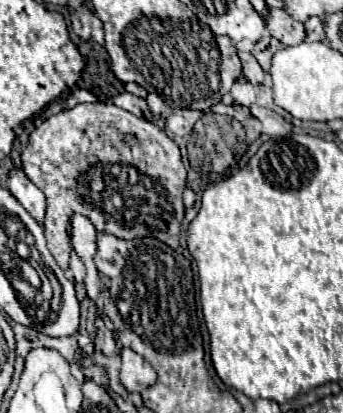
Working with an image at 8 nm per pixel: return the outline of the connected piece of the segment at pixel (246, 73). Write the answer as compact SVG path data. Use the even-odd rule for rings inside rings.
M239 51L239 57L243 63L243 77L253 85L261 85L265 79L265 73L263 73L261 65L257 63L257 59L247 51Z

